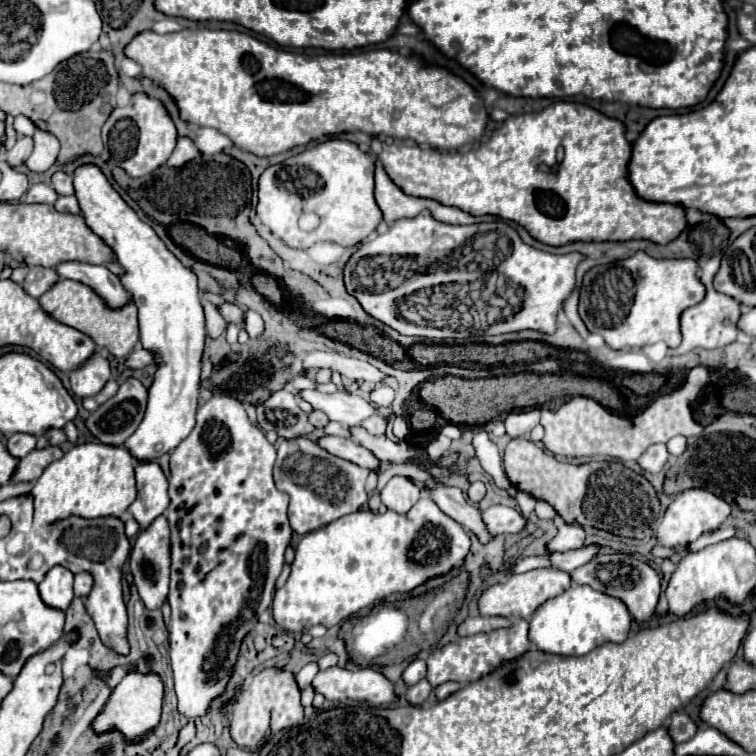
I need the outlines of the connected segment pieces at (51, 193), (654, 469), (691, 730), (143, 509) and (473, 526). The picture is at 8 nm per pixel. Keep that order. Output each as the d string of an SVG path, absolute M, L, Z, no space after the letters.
M37 183L37 185L31 185L29 191L25 193L25 203L47 203L47 205L53 205L57 201L57 193L55 189L51 189L51 185L45 185L45 183Z
M659 443L659 445L651 445L641 457L639 457L639 465L649 471L649 473L659 473L665 465L667 465L667 459L669 459L669 451L667 451L667 445Z
M673 713L671 715L671 723L669 723L669 731L671 731L671 737L675 743L683 743L683 741L689 741L695 733L697 733L697 723L685 715L685 713Z
M135 461L137 499L129 505L135 521L145 529L169 505L167 477L157 461Z
M435 479L429 483L421 483L421 489L429 489L429 497L441 507L441 511L461 523L467 531L475 533L481 543L489 543L493 539L493 535L487 533L487 525L483 525L481 511L463 499L461 489L445 487Z

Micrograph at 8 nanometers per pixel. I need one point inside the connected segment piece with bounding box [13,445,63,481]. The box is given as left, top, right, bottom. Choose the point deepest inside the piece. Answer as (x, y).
(31, 467)

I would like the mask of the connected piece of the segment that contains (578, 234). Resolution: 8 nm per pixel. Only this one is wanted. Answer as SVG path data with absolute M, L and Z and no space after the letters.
M557 101L541 113L509 117L479 147L467 153L441 153L431 147L383 145L379 159L387 175L413 197L435 199L443 205L459 207L471 215L497 215L523 225L537 241L547 245L567 245L575 241L631 241L647 239L659 245L671 243L687 229L685 209L671 203L653 203L637 197L629 181L629 161L633 145L625 137L625 125L593 107L571 101Z

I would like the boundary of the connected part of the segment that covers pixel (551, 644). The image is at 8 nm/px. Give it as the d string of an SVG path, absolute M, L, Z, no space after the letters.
M573 585L561 595L553 597L551 601L545 601L533 613L529 621L529 641L545 653L573 657L585 655L591 649L605 645L609 641L623 643L629 637L629 627L631 615L619 599L595 591L589 585Z

